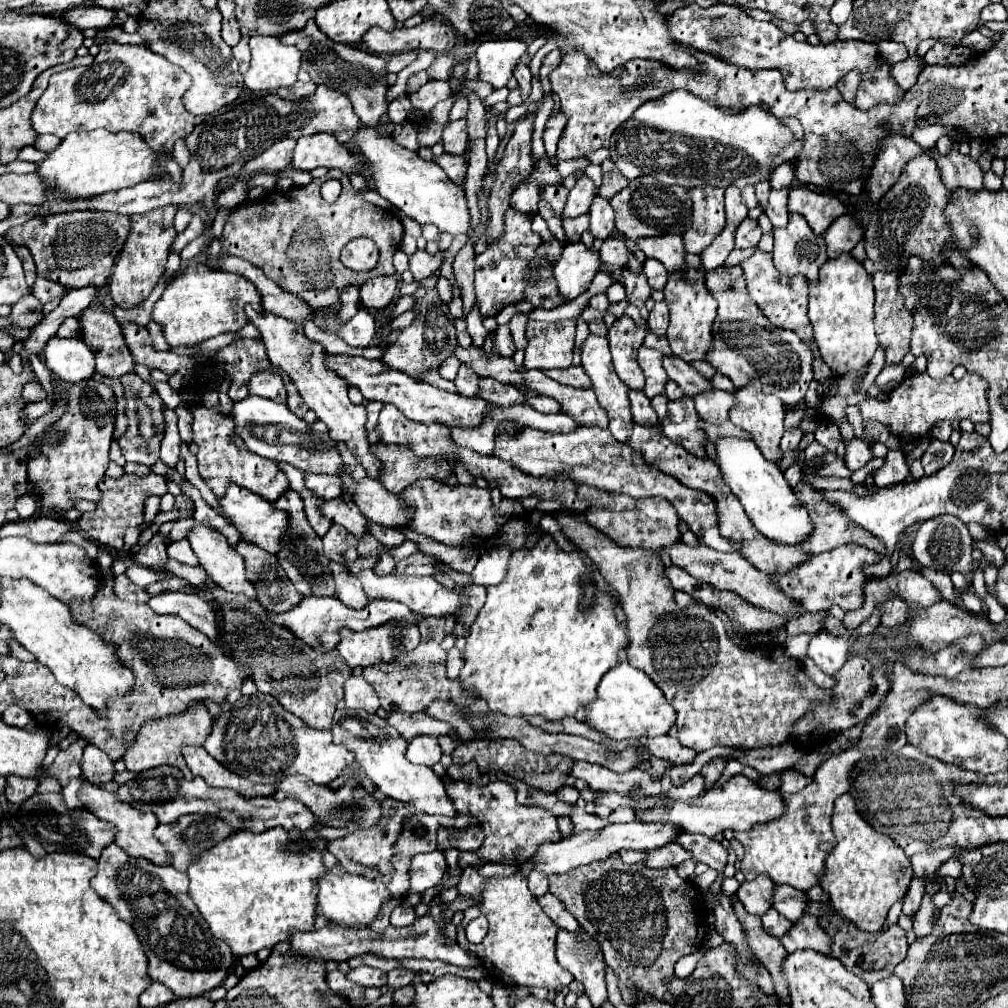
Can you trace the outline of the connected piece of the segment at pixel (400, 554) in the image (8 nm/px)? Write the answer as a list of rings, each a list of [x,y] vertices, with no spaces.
[[[406,540],[405,543],[403,543],[399,547],[396,548],[387,547],[387,551],[395,560],[399,561],[403,558],[409,557],[411,554],[418,552],[419,548],[415,543]]]

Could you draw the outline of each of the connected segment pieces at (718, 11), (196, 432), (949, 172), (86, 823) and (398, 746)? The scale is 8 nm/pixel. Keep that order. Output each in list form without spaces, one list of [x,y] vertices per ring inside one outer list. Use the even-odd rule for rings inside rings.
[[[691,2],[683,8],[677,8],[673,14],[667,16],[667,30],[673,40],[693,46],[701,52],[707,52],[727,64],[743,66],[743,68],[777,68],[789,90],[803,90],[803,88],[817,88],[827,90],[837,84],[841,76],[849,70],[857,68],[863,72],[859,82],[855,106],[859,110],[871,110],[879,104],[899,104],[903,98],[903,90],[897,82],[889,76],[889,64],[879,64],[877,46],[871,42],[859,40],[837,40],[831,44],[809,44],[797,42],[793,36],[785,34],[773,22],[761,22],[751,18],[739,6],[729,4],[715,4],[709,8],[701,8],[699,4]]]
[[[197,408],[193,412],[195,422],[193,422],[193,440],[199,444],[199,474],[201,478],[205,478],[213,490],[219,484],[227,484],[227,482],[235,482],[241,488],[247,488],[251,492],[255,492],[261,498],[269,498],[275,500],[279,498],[279,494],[283,494],[283,490],[287,490],[289,482],[287,476],[277,468],[277,464],[273,460],[261,458],[249,450],[237,450],[231,440],[229,434],[233,434],[233,422],[229,416],[221,416],[215,414],[215,410],[207,410],[207,408]]]
[[[935,146],[925,150],[931,158],[935,158],[941,180],[949,190],[967,188],[967,190],[981,190],[983,188],[983,170],[977,160],[969,154],[961,154],[959,150],[951,148],[947,154],[941,154]]]
[[[35,792],[19,806],[7,804],[7,810],[11,814],[11,820],[17,822],[27,834],[31,834],[45,848],[45,852],[75,852],[75,854],[85,854],[89,858],[99,858],[103,846],[111,844],[115,838],[115,828],[111,824],[95,818],[87,810],[67,808],[61,792],[55,794]]]
[[[339,708],[339,710],[335,710],[333,724],[331,724],[331,734],[333,734],[335,742],[343,744],[347,750],[351,750],[355,754],[355,762],[363,768],[363,772],[377,786],[379,792],[383,792],[385,796],[395,798],[399,802],[411,804],[419,812],[425,812],[425,814],[455,816],[457,812],[451,806],[451,800],[447,798],[443,780],[439,776],[435,776],[431,768],[407,762],[405,756],[403,756],[403,750],[407,748],[407,742],[397,732],[391,732],[391,730],[393,728],[389,724],[385,728],[383,718],[379,718],[377,714],[369,714],[365,710],[351,710],[351,708]],[[353,720],[359,722],[363,730],[365,728],[377,728],[377,732],[381,732],[381,734],[371,734],[371,736],[369,734],[367,736],[365,734],[353,734],[349,730],[349,724],[347,724],[347,722],[353,722]],[[387,730],[389,730],[389,736],[387,736]]]

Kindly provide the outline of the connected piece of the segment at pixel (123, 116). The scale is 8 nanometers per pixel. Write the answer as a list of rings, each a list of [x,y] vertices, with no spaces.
[[[103,42],[91,66],[71,68],[49,78],[49,86],[31,114],[31,124],[37,134],[55,134],[59,138],[69,132],[91,132],[97,128],[137,132],[151,150],[173,154],[175,142],[183,140],[195,126],[195,116],[181,102],[189,86],[189,74],[149,48]]]

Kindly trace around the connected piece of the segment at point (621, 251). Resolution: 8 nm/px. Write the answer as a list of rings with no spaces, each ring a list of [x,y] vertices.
[[[607,238],[599,250],[601,254],[601,260],[603,262],[609,262],[609,264],[619,264],[619,266],[625,266],[627,262],[627,246],[617,240],[617,238]]]

